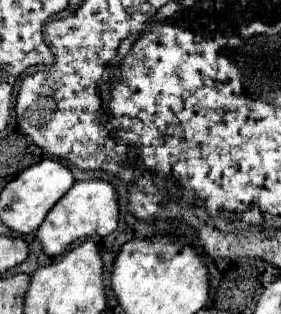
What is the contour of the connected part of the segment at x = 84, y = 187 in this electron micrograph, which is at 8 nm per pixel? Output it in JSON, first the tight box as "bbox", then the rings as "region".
{"bbox":[37,179,119,257],"region":[[[89,179],[89,181],[75,181],[75,185],[53,205],[53,209],[43,219],[41,227],[37,229],[37,239],[41,243],[41,251],[49,257],[61,255],[69,245],[85,237],[107,237],[117,229],[119,221],[119,207],[117,207],[117,193],[115,187],[107,181]]]}

